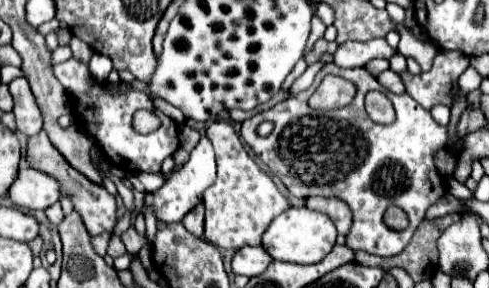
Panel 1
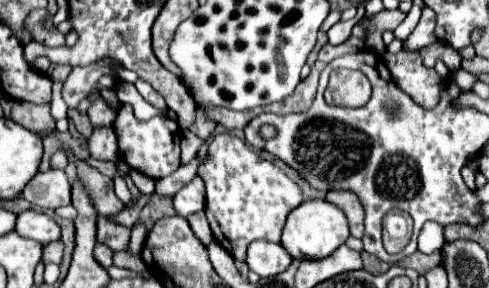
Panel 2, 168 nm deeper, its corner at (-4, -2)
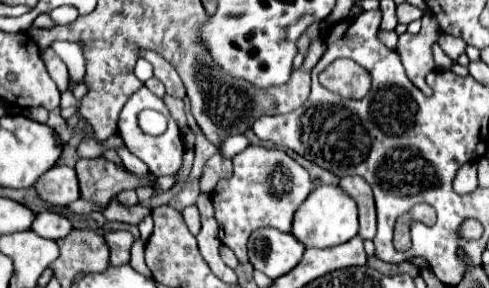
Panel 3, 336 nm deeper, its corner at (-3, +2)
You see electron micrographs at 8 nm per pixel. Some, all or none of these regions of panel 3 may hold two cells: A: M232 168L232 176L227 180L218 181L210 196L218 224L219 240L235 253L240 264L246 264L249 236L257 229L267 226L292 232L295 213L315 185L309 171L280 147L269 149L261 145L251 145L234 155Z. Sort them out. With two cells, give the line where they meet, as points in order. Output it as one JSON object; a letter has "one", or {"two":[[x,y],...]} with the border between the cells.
{"A":"one"}

